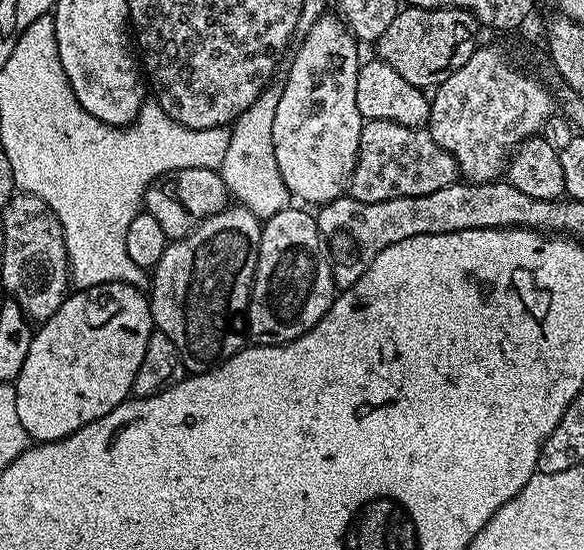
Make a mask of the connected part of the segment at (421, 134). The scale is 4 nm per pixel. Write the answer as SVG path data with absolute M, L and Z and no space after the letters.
M372 118L364 121L361 128L349 194L365 204L397 200L401 196L429 196L429 192L437 192L437 188L445 188L459 177L458 164L433 140L430 130Z

